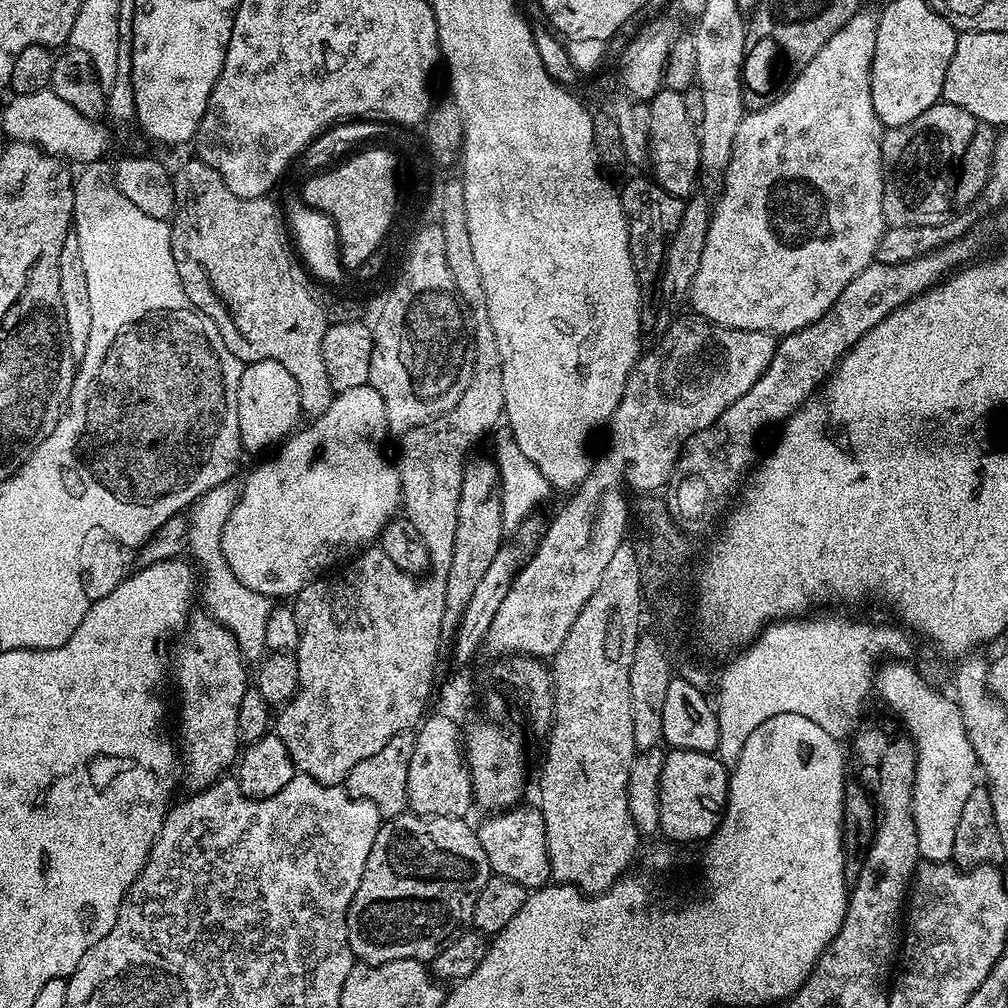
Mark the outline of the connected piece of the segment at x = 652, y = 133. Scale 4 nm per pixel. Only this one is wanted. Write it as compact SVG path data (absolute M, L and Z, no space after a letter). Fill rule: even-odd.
M661 87L660 91L657 92L650 101L650 107L652 107L652 109L647 109L646 123L648 126L648 142L650 145L650 163L652 162L652 168L654 171L656 171L656 173L654 173L654 179L656 183L661 184L664 189L666 189L670 194L674 194L675 196L681 198L687 198L693 195L694 188L692 188L692 186L695 184L695 182L697 185L698 182L698 173L700 172L700 138L698 135L697 125L692 124L690 122L689 116L686 114L686 105L683 101L683 96L683 92L675 92L674 90L670 90L669 88Z

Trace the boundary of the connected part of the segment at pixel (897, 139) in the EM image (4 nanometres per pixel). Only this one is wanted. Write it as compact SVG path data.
M947 102L930 106L930 110L918 114L914 122L906 122L906 126L887 129L880 138L880 167L884 170L882 210L885 221L892 226L930 226L950 220L955 213L971 206L989 178L997 135L993 125L981 124L974 114Z

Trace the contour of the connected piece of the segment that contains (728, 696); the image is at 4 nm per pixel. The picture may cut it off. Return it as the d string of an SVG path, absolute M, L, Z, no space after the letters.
M806 616L803 618L785 618L781 621L773 621L767 625L765 629L756 636L752 642L749 643L722 672L720 676L720 684L718 686L718 702L716 701L716 717L718 718L718 746L715 750L715 755L720 757L720 760L729 770L731 770L740 757L740 751L742 746L746 742L746 738L750 738L750 734L753 733L762 722L766 722L768 718L774 718L780 714L801 714L802 717L810 718L815 725L822 727L822 730L826 734L833 736L835 732L844 732L847 735L853 733L853 725L848 722L850 716L856 715L862 704L866 700L866 696L873 687L873 677L877 669L878 663L887 658L893 658L896 660L906 660L912 652L912 646L907 638L908 635L899 625L894 624L890 626L888 624L872 624L870 622L852 622L848 618L832 618L826 616L824 618L810 618Z

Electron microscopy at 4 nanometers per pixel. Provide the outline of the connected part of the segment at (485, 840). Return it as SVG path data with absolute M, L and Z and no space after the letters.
M513 806L485 815L488 817L478 824L476 837L482 850L486 850L486 858L495 875L510 878L510 882L518 882L518 886L535 890L552 880L550 854L546 850L546 822L539 807L524 807Z

